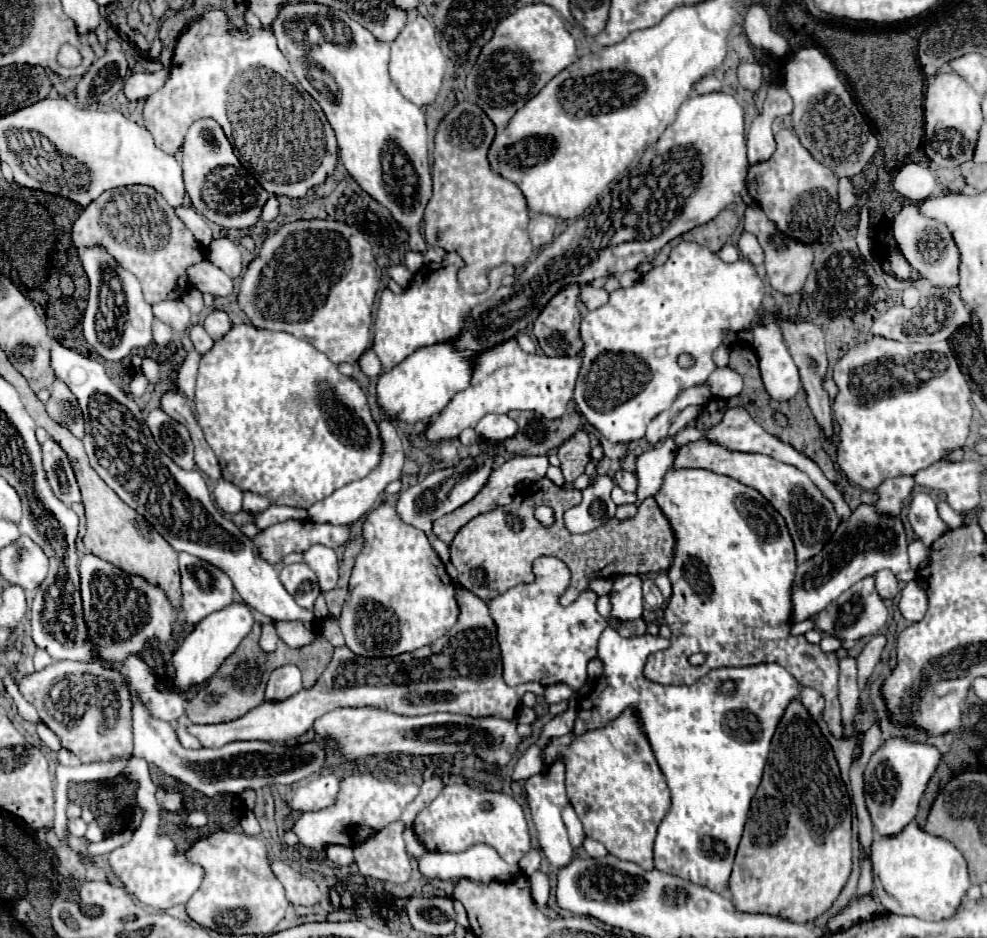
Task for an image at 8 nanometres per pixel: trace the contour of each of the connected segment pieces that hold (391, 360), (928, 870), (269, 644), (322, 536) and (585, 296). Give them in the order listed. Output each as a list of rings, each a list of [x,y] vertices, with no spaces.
[[[447,253],[443,263],[423,265],[415,273],[415,277],[405,293],[393,295],[389,289],[383,291],[381,303],[377,309],[377,317],[375,317],[375,335],[373,335],[373,347],[371,347],[377,353],[377,357],[383,365],[383,371],[393,369],[419,347],[457,337],[457,333],[463,327],[467,311],[471,307],[487,301],[501,285],[501,279],[505,275],[513,275],[513,271],[515,271],[513,265],[495,267],[489,273],[489,289],[479,295],[471,295],[471,293],[465,293],[457,281],[459,269],[463,269],[463,259],[457,253]]]
[[[913,821],[895,837],[877,837],[871,845],[875,895],[889,913],[915,915],[919,919],[947,919],[959,913],[959,905],[971,887],[967,861],[947,839],[929,835]]]
[[[265,623],[263,625],[263,633],[261,633],[261,649],[263,651],[273,651],[277,641],[279,641],[279,637],[275,633],[275,627],[271,623]]]
[[[281,521],[279,525],[271,525],[263,531],[259,531],[251,541],[253,545],[259,549],[259,555],[271,563],[271,565],[279,565],[287,553],[293,551],[307,551],[311,545],[321,543],[327,545],[331,549],[337,549],[341,545],[345,545],[351,539],[351,527],[349,525],[331,525],[331,523],[315,523],[315,521]]]
[[[583,285],[581,293],[579,293],[579,299],[585,303],[587,309],[597,309],[597,307],[607,303],[609,293],[605,289],[595,289],[591,285]]]

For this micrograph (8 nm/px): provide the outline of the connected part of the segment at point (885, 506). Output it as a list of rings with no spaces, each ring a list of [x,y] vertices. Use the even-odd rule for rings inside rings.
[[[895,477],[895,479],[887,479],[877,487],[877,495],[879,501],[875,503],[877,513],[883,515],[899,515],[903,501],[911,495],[915,481],[913,477]]]

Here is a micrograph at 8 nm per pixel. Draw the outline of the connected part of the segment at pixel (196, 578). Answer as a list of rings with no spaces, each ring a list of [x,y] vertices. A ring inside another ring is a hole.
[[[179,553],[179,571],[181,571],[181,591],[183,591],[183,601],[181,601],[181,613],[187,623],[197,625],[201,619],[207,615],[225,609],[227,605],[233,603],[233,583],[231,579],[217,567],[209,565],[207,561],[193,557],[189,553]]]

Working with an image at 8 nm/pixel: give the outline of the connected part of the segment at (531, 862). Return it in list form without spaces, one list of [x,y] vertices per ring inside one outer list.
[[[532,846],[529,852],[519,862],[519,867],[528,877],[536,872],[540,867],[541,850],[539,847]]]

